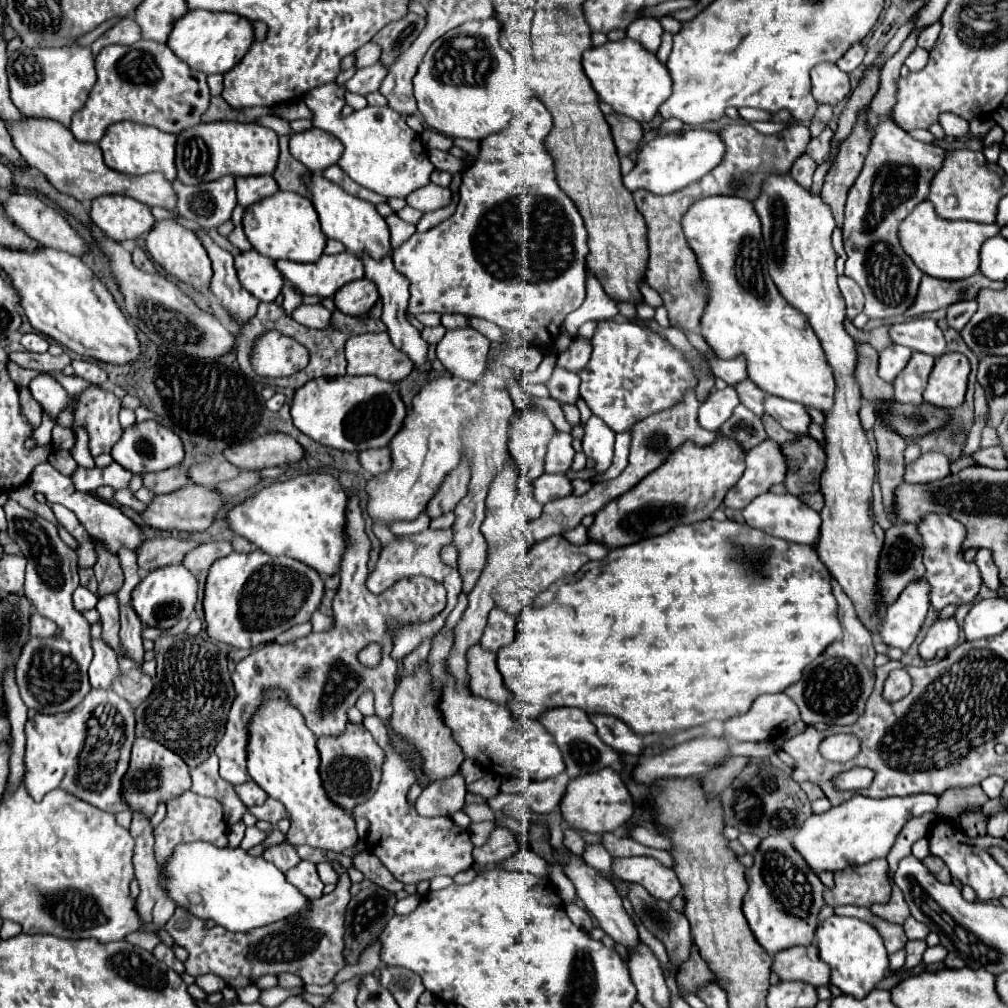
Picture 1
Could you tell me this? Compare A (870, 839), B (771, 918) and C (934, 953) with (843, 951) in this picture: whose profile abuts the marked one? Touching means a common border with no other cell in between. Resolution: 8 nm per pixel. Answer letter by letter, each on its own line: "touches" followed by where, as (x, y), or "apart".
A: apart
B: touches (814, 933)
C: apart

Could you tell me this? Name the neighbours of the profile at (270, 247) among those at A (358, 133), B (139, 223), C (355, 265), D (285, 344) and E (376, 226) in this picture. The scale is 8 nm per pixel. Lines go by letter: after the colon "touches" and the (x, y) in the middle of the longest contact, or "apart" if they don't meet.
A: apart
B: apart
C: touches (300, 262)
D: apart
E: touches (318, 218)

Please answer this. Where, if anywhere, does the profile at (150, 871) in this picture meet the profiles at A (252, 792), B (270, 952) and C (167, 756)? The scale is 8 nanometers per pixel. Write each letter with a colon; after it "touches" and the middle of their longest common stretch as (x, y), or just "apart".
A: apart
B: touches (170, 917)
C: touches (142, 812)

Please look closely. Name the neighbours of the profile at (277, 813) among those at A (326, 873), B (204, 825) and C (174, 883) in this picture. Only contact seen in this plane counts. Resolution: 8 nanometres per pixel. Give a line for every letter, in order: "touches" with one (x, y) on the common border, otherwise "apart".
A: apart
B: apart
C: apart

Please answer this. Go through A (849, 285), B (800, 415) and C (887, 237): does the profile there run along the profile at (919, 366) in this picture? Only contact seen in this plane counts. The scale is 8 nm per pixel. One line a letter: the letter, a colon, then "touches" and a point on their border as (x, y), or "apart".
A: apart
B: apart
C: apart

